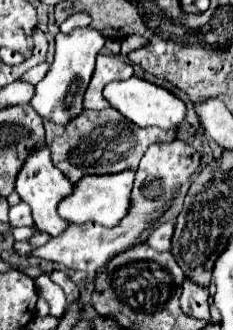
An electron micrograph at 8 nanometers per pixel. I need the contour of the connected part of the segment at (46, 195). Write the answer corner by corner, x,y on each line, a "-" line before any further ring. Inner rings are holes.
40,144
36,146
24,160
18,176
16,176
16,194
22,198
22,202
26,202
32,210
32,218
36,220
36,226
38,230
50,234
50,236
58,236
66,226
68,222
64,222
58,212
56,212
56,206
58,202
68,196
68,192
72,192
72,182
52,164
52,158
50,158
50,148
48,144

